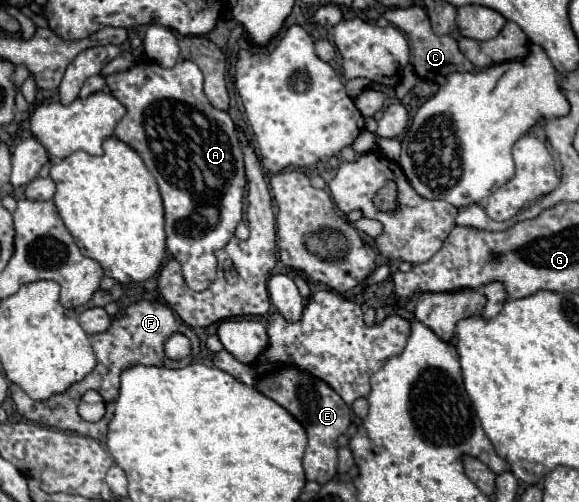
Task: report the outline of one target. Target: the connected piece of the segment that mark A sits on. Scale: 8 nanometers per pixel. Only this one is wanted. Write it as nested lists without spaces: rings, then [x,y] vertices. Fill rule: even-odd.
[[[146,60],[135,63],[120,73],[108,75],[106,83],[110,87],[110,93],[126,107],[126,115],[120,119],[120,123],[114,129],[114,135],[128,143],[144,161],[148,171],[158,181],[164,211],[166,211],[166,249],[176,257],[182,265],[184,279],[190,289],[204,291],[210,287],[210,283],[216,279],[216,257],[214,251],[222,249],[228,239],[234,235],[236,225],[242,221],[242,199],[246,191],[246,175],[244,175],[244,161],[242,161],[242,149],[236,137],[234,121],[228,117],[228,113],[214,109],[208,99],[202,93],[202,71],[192,61],[178,61],[172,69],[160,69],[158,64]],[[196,95],[204,105],[206,113],[220,115],[220,119],[206,117],[200,107],[196,107]]]

